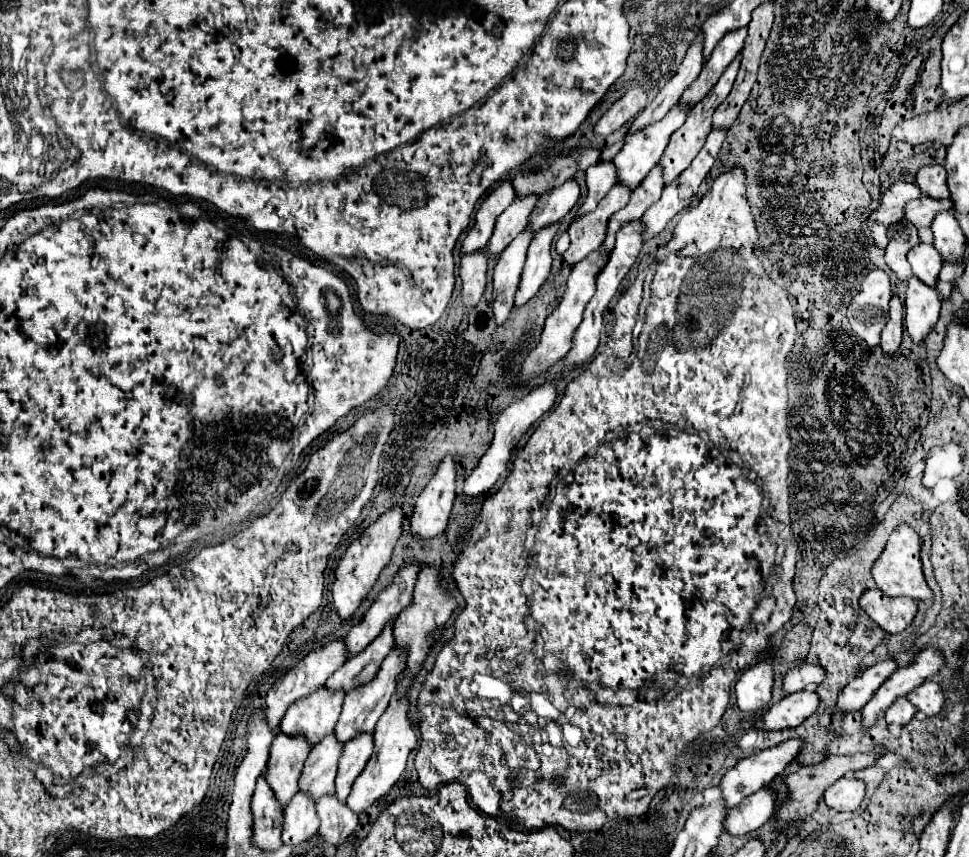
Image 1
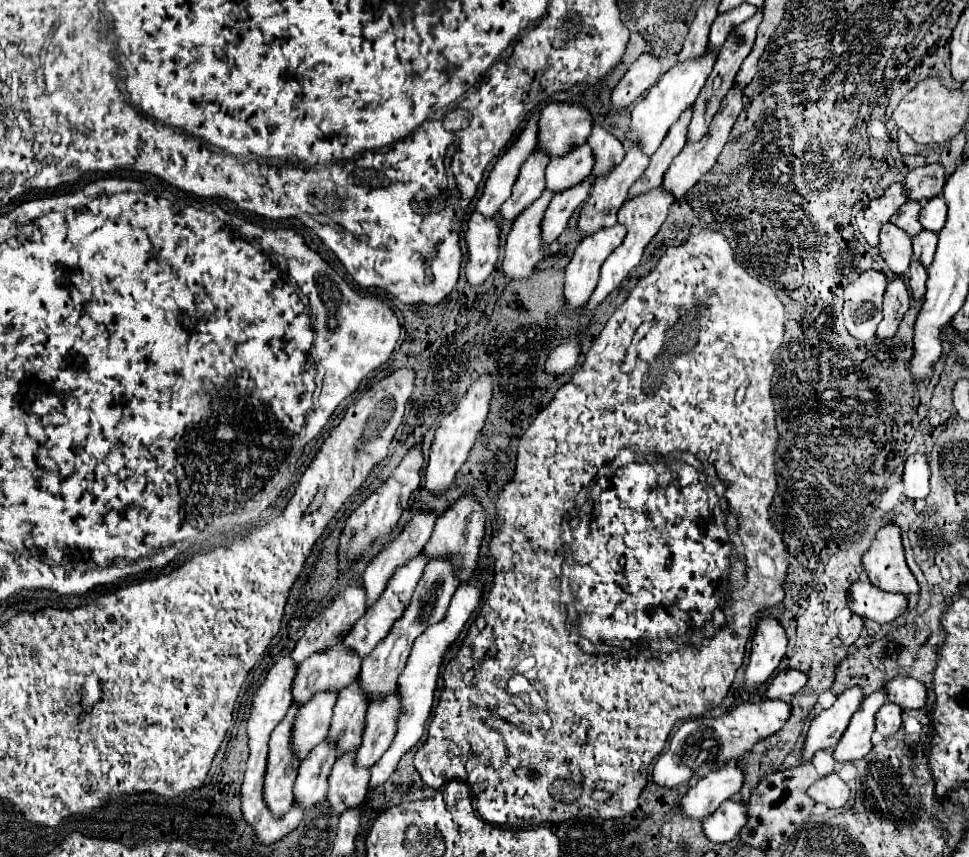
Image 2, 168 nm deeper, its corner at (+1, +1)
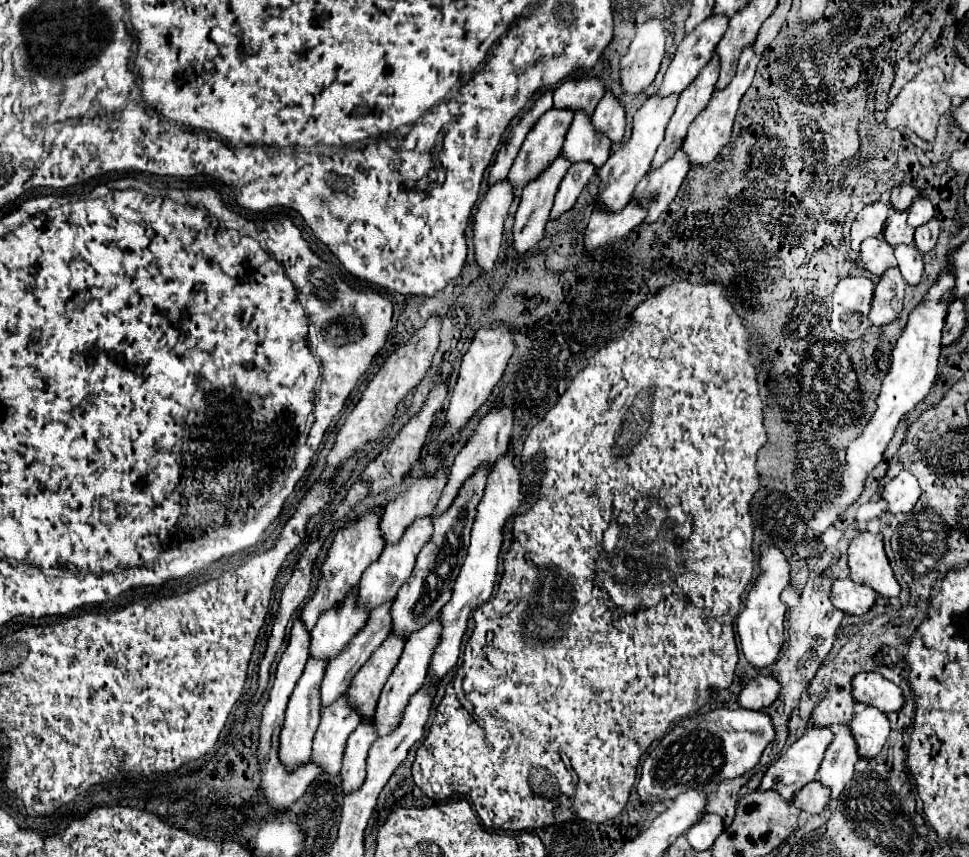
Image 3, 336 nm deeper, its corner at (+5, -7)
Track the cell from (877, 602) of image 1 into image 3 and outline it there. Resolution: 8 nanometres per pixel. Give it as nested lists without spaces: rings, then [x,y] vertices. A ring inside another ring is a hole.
[[[838,578],[832,582],[830,602],[844,614],[862,616],[866,614],[876,600],[876,592],[868,586],[856,584],[850,578]]]

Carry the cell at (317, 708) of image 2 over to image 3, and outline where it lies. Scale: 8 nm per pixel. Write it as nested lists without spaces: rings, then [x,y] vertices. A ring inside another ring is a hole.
[[[388,600],[388,602],[380,604],[380,606],[376,606],[376,608],[370,612],[370,616],[368,616],[364,628],[342,648],[342,652],[340,652],[338,656],[334,656],[334,658],[330,660],[330,664],[328,664],[328,668],[326,668],[326,676],[324,676],[324,680],[322,680],[322,688],[320,688],[320,692],[322,692],[322,706],[334,702],[340,694],[344,694],[344,692],[348,690],[350,680],[356,676],[356,672],[358,672],[358,670],[362,668],[362,664],[374,654],[374,650],[378,650],[378,644],[382,644],[382,640],[390,634],[390,628],[392,628],[392,616],[390,616],[392,602],[394,602],[394,600]]]

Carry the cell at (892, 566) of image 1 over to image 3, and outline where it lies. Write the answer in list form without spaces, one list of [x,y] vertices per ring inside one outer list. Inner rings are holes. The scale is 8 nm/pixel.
[[[860,532],[848,546],[848,568],[854,582],[870,586],[876,594],[886,598],[900,594],[900,584],[884,554],[882,534]]]

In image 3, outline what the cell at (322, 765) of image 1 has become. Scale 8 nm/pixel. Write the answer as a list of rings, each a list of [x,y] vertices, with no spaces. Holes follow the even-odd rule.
[[[400,634],[388,636],[380,648],[370,656],[370,660],[358,670],[354,676],[348,696],[358,706],[360,716],[372,716],[380,698],[380,692],[392,674],[394,666],[398,664],[398,658],[404,650],[406,640]]]

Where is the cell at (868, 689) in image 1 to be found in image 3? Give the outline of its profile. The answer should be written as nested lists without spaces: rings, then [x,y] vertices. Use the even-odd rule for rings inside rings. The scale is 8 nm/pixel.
[[[808,728],[786,752],[784,756],[780,756],[764,774],[758,790],[760,792],[766,792],[766,790],[776,790],[784,800],[792,800],[794,792],[798,788],[802,788],[804,784],[816,780],[816,772],[820,768],[820,762],[822,762],[822,756],[826,752],[826,748],[830,746],[830,740],[832,740],[832,732],[828,728],[822,728],[822,730],[814,730],[814,728]]]

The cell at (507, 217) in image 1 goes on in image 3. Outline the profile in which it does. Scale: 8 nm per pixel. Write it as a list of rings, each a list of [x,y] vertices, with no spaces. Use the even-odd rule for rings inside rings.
[[[550,108],[546,114],[542,114],[542,118],[528,132],[528,136],[514,160],[514,168],[510,168],[510,174],[508,174],[508,180],[514,184],[516,192],[520,192],[522,184],[528,184],[530,180],[534,180],[534,176],[538,176],[550,164],[550,160],[554,160],[554,156],[558,156],[558,152],[562,150],[562,144],[564,144],[564,136],[572,124],[572,116],[574,116],[574,110],[570,110],[570,108],[562,108],[562,110]]]

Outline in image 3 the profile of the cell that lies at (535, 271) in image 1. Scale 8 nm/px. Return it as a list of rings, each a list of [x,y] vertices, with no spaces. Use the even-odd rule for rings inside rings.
[[[576,162],[570,166],[568,174],[564,176],[560,188],[558,188],[558,194],[556,194],[556,202],[554,202],[554,208],[552,208],[552,218],[558,218],[562,212],[570,210],[576,202],[576,198],[580,196],[580,192],[586,188],[590,176],[594,174],[596,166],[590,164],[590,162]]]

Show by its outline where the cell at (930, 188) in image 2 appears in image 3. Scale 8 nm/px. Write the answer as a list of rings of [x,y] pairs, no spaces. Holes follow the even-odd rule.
[[[906,184],[896,186],[890,190],[890,206],[894,210],[906,210],[918,196],[920,196],[920,190],[914,186],[906,186]]]

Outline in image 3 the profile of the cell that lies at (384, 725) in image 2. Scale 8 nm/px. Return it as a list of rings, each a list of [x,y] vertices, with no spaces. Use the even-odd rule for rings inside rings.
[[[434,616],[426,626],[422,626],[420,630],[412,632],[408,636],[408,642],[406,642],[406,648],[394,668],[394,672],[390,674],[382,694],[380,694],[380,700],[378,700],[378,708],[376,708],[376,730],[378,730],[378,736],[384,736],[386,732],[394,730],[394,726],[398,724],[398,718],[402,714],[402,708],[406,706],[406,700],[422,686],[424,678],[426,678],[426,670],[430,666],[430,660],[432,660],[432,654],[440,642],[440,632],[442,632],[442,624],[440,624],[440,616]]]

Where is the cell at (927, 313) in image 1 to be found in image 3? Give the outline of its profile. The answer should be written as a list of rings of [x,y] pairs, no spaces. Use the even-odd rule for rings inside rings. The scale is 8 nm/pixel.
[[[902,244],[894,248],[896,260],[898,260],[898,268],[902,272],[902,278],[906,280],[906,284],[916,286],[920,282],[922,276],[922,254],[918,252],[918,248],[914,244]]]

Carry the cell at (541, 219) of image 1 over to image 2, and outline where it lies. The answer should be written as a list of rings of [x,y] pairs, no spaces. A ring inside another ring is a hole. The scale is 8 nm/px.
[[[590,146],[578,148],[578,152],[570,152],[570,156],[562,156],[562,160],[550,160],[546,168],[546,190],[552,194],[562,194],[564,190],[574,188],[590,176],[590,168],[594,158],[590,156]]]

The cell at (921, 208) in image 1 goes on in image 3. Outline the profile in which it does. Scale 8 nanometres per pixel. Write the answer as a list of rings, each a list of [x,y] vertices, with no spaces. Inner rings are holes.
[[[892,212],[886,220],[884,238],[890,246],[898,244],[912,244],[914,242],[914,228],[906,224],[906,212]]]

